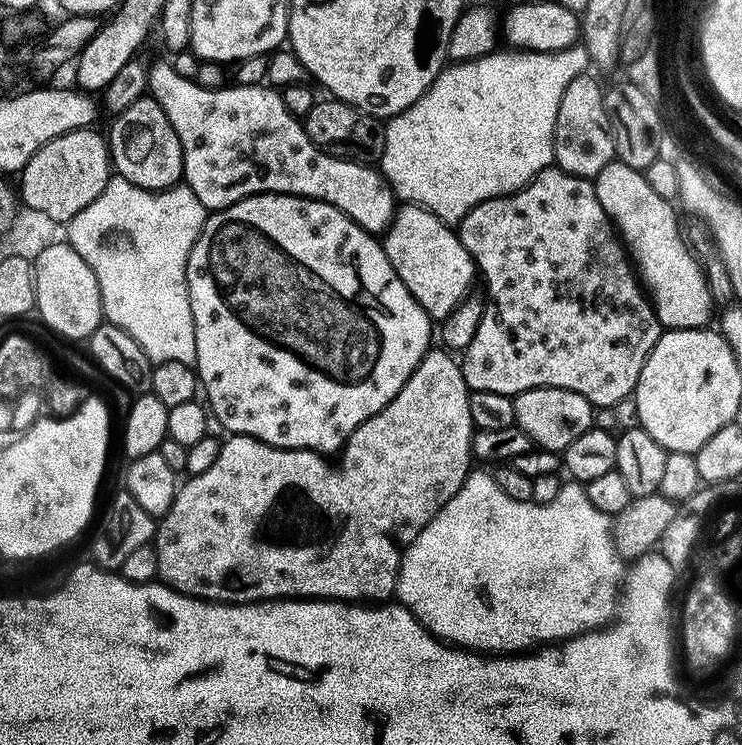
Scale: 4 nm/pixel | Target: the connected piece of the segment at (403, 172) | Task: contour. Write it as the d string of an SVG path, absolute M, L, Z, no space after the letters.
M583 46L568 48L565 52L526 52L523 50L496 50L490 56L482 56L478 60L465 60L445 67L429 90L412 108L407 108L400 116L393 116L387 121L388 132L382 136L382 175L388 181L393 193L401 201L412 206L428 209L449 226L459 225L482 202L493 200L499 196L511 196L513 192L522 192L527 184L531 184L534 177L542 174L542 170L553 167L556 162L554 138L556 137L556 123L558 110L562 106L562 94L566 94L566 86L572 80L585 75L589 71L590 61L588 52Z

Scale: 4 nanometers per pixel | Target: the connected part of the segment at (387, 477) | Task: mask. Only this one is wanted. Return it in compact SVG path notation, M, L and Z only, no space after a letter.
M447 350L429 351L424 357L424 361L418 366L418 370L408 379L404 389L400 391L394 398L394 402L390 402L376 415L370 418L361 426L354 435L348 439L348 443L342 449L342 455L339 457L340 468L331 468L327 464L325 457L318 452L299 452L297 448L271 448L270 445L264 444L261 440L255 440L253 436L232 436L223 441L220 453L218 454L218 462L214 462L214 466L210 466L210 470L206 470L206 474L201 476L193 476L187 482L188 485L181 487L176 493L176 501L166 515L159 521L156 529L156 538L154 541L154 549L156 548L156 568L160 571L159 579L168 587L173 588L175 592L181 592L187 596L193 596L199 600L208 600L211 604L264 604L268 600L338 600L341 602L388 602L396 596L396 587L398 586L398 578L400 577L400 567L404 561L404 553L407 552L409 546L414 544L422 534L422 530L426 530L426 526L430 526L430 522L438 515L449 502L456 497L458 490L462 488L468 477L474 471L474 425L470 418L470 398L472 393L468 390L468 383L464 377L463 367L458 363L457 357Z

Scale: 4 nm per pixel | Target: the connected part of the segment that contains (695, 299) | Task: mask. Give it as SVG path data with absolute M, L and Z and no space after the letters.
M619 162L606 166L594 181L598 202L602 202L638 269L661 329L674 332L707 329L712 320L712 292L708 289L708 280L680 233L675 210L648 178L645 173Z

